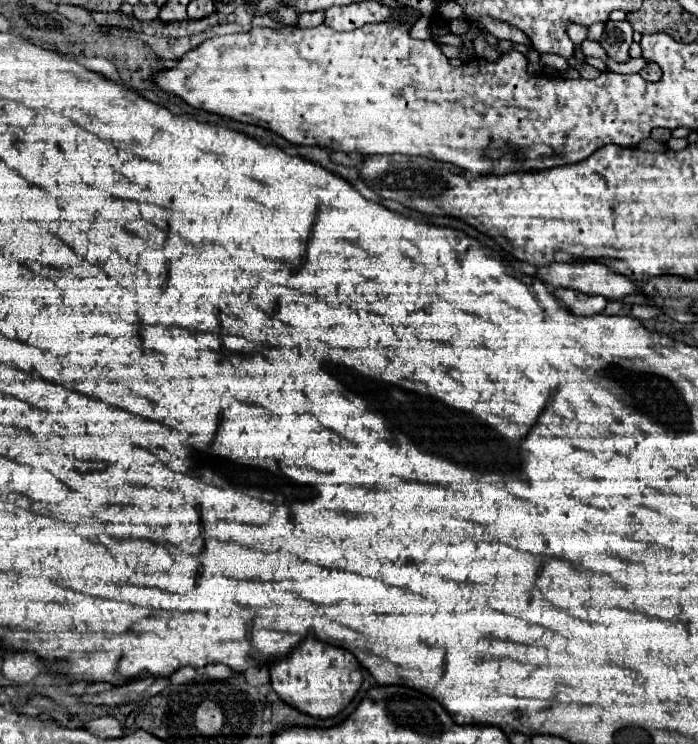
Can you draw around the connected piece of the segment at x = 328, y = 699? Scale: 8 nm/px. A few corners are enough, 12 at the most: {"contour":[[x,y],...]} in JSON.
{"contour":[[304,640],[270,666],[272,688],[334,718],[362,684],[344,648]]}

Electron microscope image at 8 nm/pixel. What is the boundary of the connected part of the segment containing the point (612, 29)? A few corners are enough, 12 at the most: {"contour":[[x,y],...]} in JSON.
{"contour":[[608,22],[600,38],[606,54],[626,62],[632,26]]}

